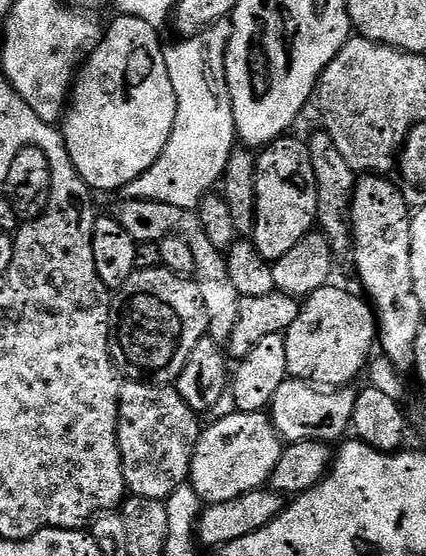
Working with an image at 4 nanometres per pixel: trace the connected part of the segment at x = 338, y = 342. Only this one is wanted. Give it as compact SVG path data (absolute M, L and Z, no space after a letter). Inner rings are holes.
M330 285L311 293L301 303L295 325L284 334L287 369L292 378L304 379L325 389L345 389L360 371L362 374L368 368L379 339L377 317L372 306L358 295Z

